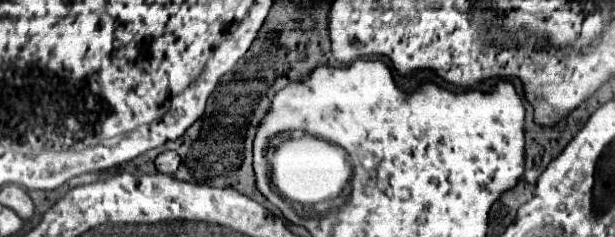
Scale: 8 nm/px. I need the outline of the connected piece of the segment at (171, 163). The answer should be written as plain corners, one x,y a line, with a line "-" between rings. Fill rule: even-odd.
163,152
155,158
155,166
157,166
157,172
161,174
175,174
177,166
179,166
179,156
177,152

